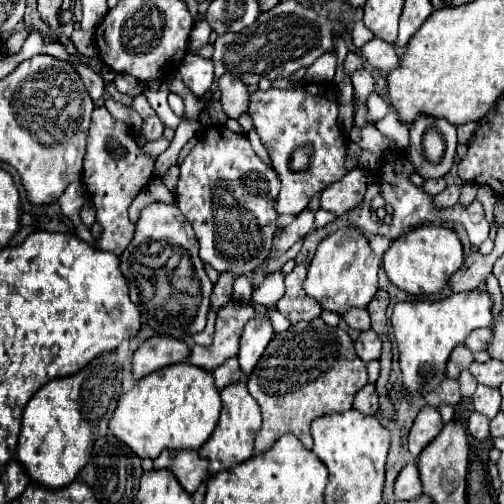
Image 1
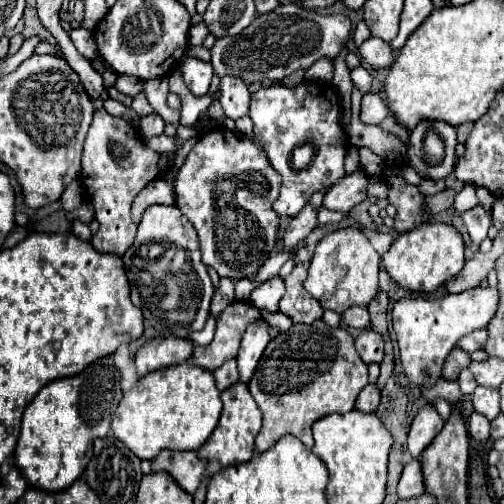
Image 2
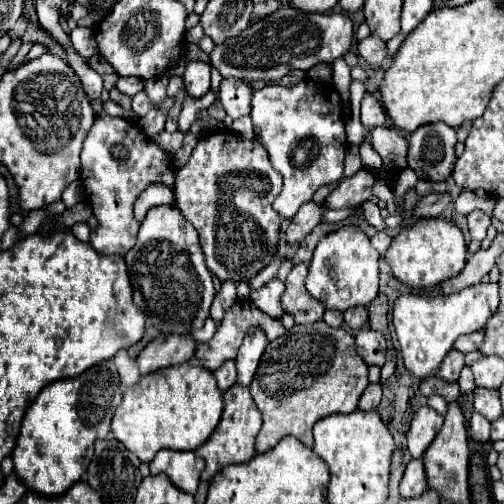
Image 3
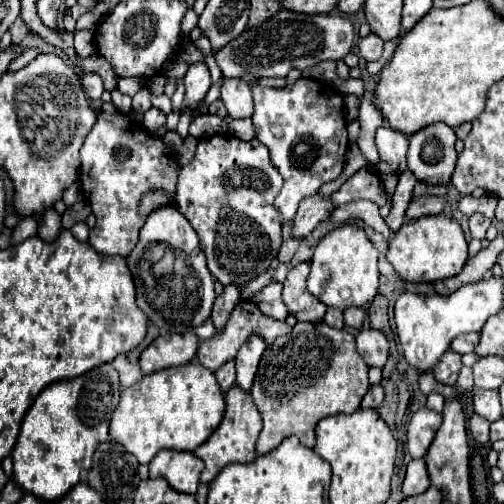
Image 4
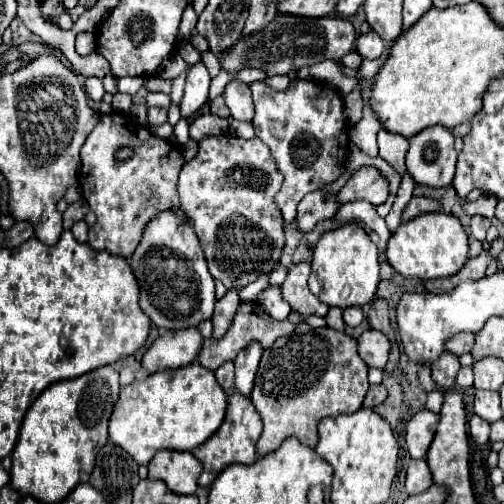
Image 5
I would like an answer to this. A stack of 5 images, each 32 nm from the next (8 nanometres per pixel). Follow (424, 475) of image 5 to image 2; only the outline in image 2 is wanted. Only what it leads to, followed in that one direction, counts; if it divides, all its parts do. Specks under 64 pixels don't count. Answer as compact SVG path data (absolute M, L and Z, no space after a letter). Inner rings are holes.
M412 460L410 464L404 466L402 470L402 476L398 480L398 498L400 500L410 500L410 498L418 498L422 496L424 492L424 486L422 486L422 472L420 472L420 464L418 460Z

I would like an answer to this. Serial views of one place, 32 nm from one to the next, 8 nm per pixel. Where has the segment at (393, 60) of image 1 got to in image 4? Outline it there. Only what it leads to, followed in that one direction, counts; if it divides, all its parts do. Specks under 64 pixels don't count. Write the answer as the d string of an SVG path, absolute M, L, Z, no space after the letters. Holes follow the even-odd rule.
M368 34L366 38L358 40L358 52L366 62L380 60L382 50L384 50L384 42L376 34Z

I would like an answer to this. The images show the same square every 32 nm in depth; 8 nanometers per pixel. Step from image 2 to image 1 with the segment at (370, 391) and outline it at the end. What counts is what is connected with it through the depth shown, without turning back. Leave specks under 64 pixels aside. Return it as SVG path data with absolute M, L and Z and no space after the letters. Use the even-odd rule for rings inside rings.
M366 384L362 390L358 390L354 398L354 408L358 412L364 412L366 416L374 416L378 412L378 394L374 384Z

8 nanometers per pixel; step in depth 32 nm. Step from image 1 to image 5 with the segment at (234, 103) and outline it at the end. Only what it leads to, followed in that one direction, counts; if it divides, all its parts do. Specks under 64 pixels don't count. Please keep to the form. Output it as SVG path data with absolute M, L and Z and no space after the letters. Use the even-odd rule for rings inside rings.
M232 80L226 84L224 88L224 102L230 108L232 118L236 120L252 120L254 116L254 104L252 104L252 94L250 94L250 86L240 82L240 80Z

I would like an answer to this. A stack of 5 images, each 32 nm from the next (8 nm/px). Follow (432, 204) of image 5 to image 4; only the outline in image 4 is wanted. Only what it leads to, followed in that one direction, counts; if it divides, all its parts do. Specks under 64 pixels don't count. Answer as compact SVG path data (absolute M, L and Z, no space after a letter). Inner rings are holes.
M422 196L414 198L412 204L406 210L406 216L410 220L416 220L420 216L438 216L444 210L446 198L444 196Z

